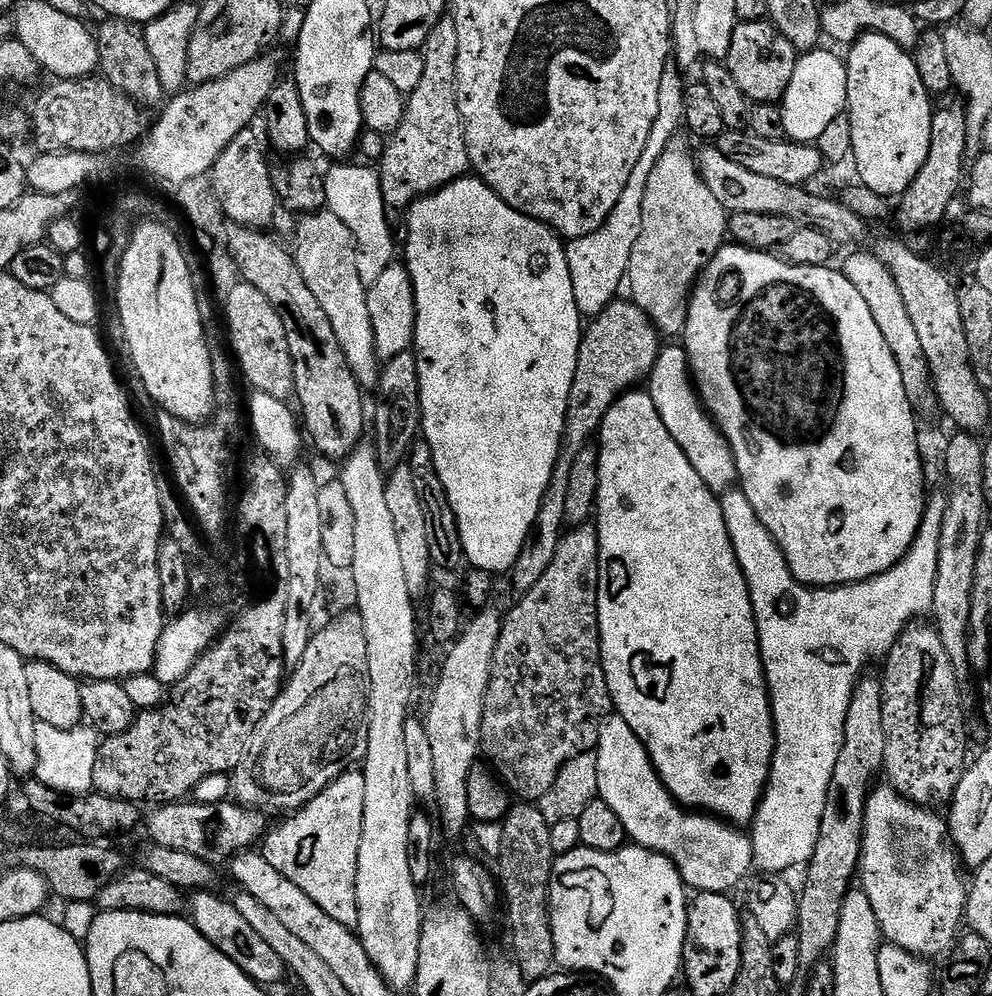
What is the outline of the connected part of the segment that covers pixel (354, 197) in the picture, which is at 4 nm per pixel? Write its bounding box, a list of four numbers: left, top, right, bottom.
[324,162,398,286]

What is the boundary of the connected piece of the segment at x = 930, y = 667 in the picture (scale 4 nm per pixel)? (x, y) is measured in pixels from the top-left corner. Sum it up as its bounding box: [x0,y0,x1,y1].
[882,622,970,808]

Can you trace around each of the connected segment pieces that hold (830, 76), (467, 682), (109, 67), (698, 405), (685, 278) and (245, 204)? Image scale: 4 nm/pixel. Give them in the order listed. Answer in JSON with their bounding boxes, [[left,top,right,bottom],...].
[[780,46,848,144],[424,606,504,832],[95,19,166,109],[646,347,737,494],[626,134,730,338],[210,127,278,230]]

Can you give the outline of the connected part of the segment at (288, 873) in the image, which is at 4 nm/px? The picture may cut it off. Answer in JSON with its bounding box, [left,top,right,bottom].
[262,770,366,930]

